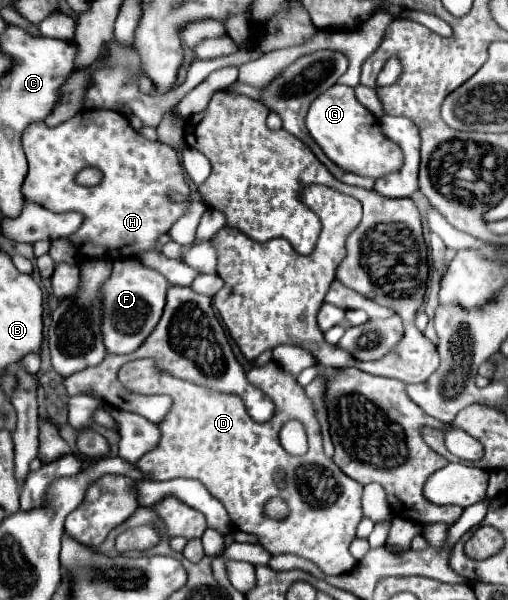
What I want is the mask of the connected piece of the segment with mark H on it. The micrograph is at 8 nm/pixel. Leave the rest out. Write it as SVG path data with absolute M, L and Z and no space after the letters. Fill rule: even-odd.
M81 111L79 117L75 115L73 119L53 129L47 127L45 123L35 123L23 133L23 149L29 161L29 173L23 183L25 197L54 213L76 211L83 215L81 229L71 237L73 243L91 241L95 245L101 245L103 249L127 247L129 255L139 255L141 251L155 249L157 237L167 233L189 205L189 201L175 203L169 197L171 191L183 195L191 193L175 149L141 137L129 125L127 117L117 111ZM87 165L99 167L103 171L103 181L95 187L81 187L73 181L75 173Z

